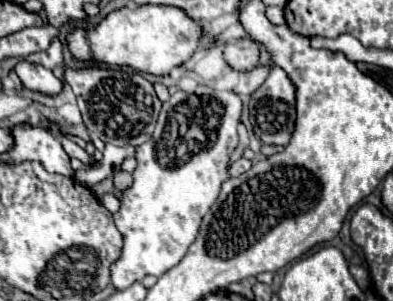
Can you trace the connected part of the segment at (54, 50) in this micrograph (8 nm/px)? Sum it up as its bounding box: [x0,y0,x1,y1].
[26,38,64,68]

